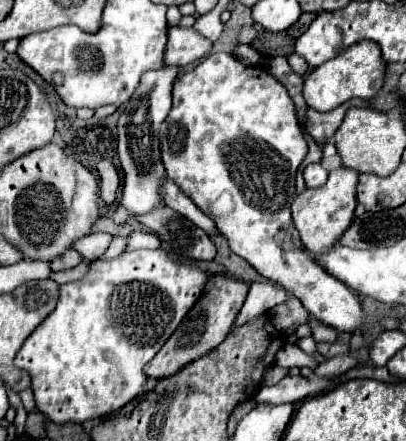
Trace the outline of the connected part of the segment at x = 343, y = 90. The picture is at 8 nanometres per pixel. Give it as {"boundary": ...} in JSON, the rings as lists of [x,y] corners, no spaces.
{"boundary":[[[360,42],[338,54],[336,58],[324,62],[322,66],[314,68],[310,74],[306,74],[304,80],[304,100],[310,108],[318,112],[328,112],[334,110],[336,106],[344,104],[350,98],[374,98],[378,88],[382,86],[384,80],[384,68],[386,62],[382,60],[380,48],[374,42]]]}

